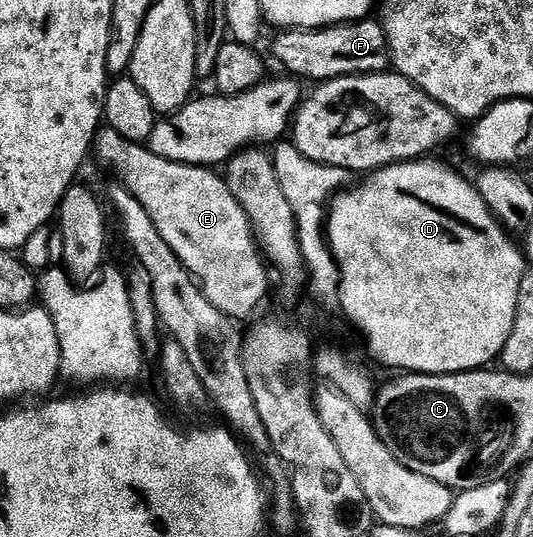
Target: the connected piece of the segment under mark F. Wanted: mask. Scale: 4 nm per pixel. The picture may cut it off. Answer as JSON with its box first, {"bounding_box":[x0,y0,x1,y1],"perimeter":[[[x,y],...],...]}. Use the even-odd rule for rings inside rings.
{"bounding_box":[272,16,390,83],"perimeter":[[[369,16],[359,22],[322,26],[319,30],[285,29],[272,42],[272,54],[297,79],[313,78],[313,83],[331,78],[350,78],[354,74],[383,74],[389,69],[390,55],[383,21]]]}

